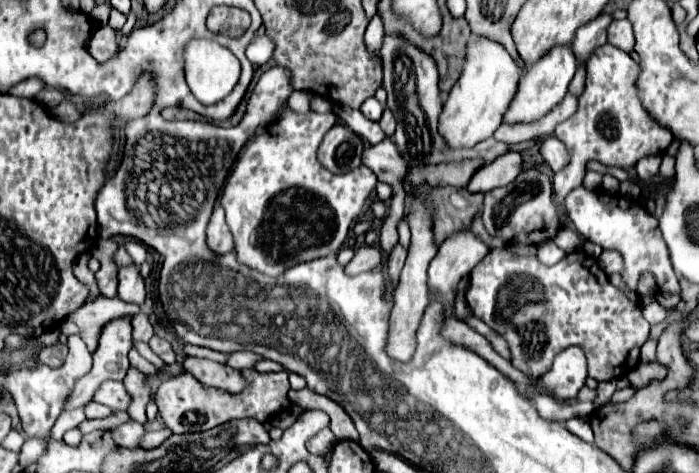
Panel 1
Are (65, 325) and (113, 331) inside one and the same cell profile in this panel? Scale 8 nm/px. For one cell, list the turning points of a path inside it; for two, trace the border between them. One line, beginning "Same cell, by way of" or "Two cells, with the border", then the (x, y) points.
Two cells, with the border (92, 352), (97, 348), (99, 331), (102, 331), (102, 328), (109, 319), (119, 318), (123, 315), (133, 315)

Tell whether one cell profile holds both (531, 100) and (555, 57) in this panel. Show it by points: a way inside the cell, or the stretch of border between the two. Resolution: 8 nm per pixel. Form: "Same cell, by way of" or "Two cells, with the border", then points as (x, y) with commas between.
Same cell, by way of (531, 93)

